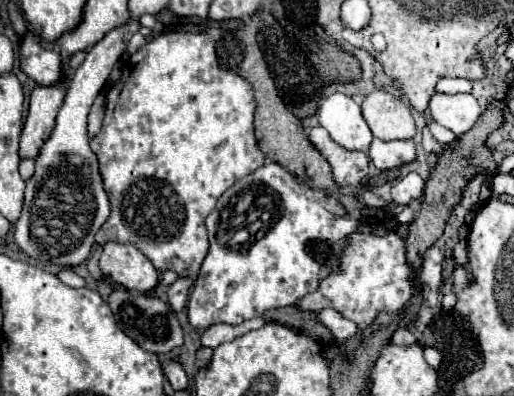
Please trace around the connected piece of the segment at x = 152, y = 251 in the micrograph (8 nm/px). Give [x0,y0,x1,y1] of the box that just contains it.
[90,31,266,277]

